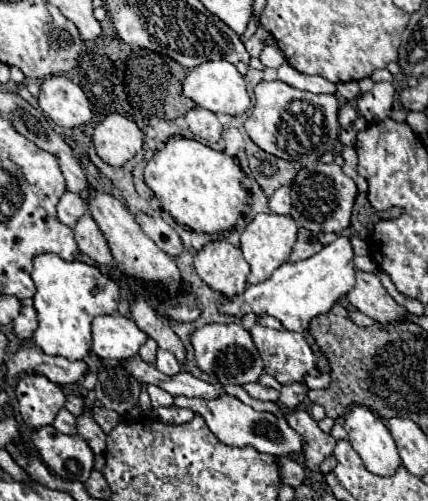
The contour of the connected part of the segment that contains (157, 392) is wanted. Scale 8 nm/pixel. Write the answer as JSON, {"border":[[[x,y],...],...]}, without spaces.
{"border":[[[147,385],[145,389],[149,393],[149,399],[151,399],[151,405],[153,407],[173,407],[173,395],[165,393],[157,385]]]}

